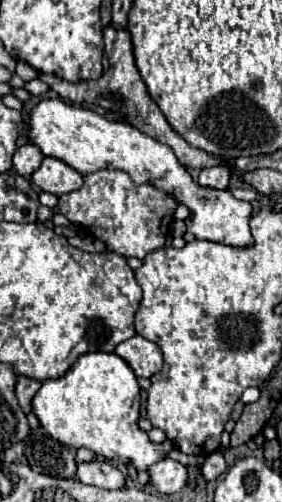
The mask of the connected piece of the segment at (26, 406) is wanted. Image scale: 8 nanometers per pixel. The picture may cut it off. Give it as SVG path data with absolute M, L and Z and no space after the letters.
M18 377L16 381L16 397L20 401L20 407L24 413L32 411L32 397L36 395L36 391L40 389L40 383L28 377Z

